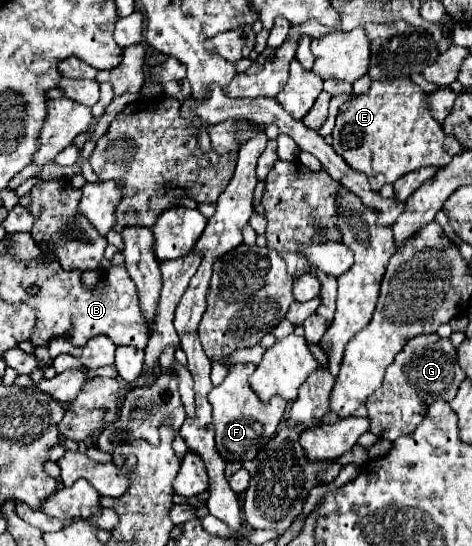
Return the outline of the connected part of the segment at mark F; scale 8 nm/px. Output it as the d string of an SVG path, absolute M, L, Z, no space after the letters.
M237 363L229 367L225 381L219 387L213 387L209 393L209 403L213 407L213 423L217 451L225 461L247 461L253 459L261 445L271 439L279 423L285 417L287 401L283 397L271 397L269 403L263 403L249 385L249 375L255 371L253 363Z

